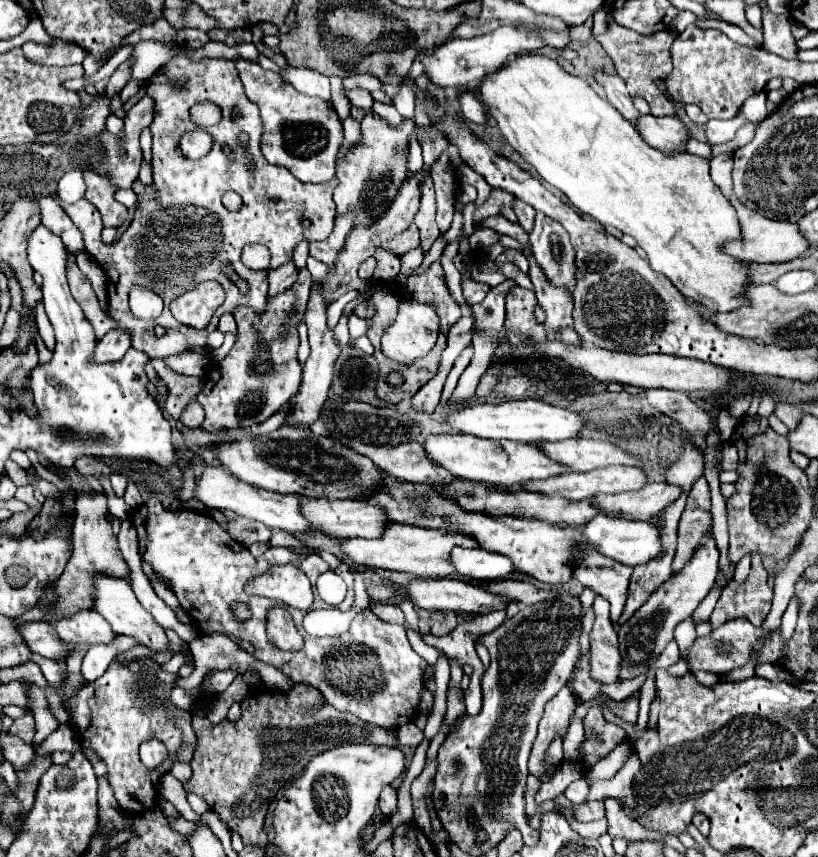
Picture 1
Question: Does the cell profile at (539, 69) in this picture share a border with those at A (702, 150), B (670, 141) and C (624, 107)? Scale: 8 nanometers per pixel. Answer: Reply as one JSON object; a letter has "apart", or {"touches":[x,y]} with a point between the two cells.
{"A":{"touches":[698,155]},"B":{"touches":[653,145]},"C":{"touches":[615,108]}}

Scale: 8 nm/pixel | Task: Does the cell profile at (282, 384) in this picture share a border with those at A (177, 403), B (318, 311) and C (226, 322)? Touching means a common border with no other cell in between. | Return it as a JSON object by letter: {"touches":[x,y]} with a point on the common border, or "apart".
{"A":{"touches":[200,388]},"B":{"touches":[299,385]},"C":{"touches":[236,325]}}

